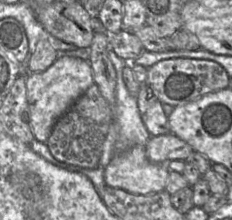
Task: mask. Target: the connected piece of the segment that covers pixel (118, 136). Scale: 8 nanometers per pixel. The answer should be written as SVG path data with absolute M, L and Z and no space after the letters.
M117 75L113 122L109 128L107 137L103 144L103 151L100 158L99 168L95 168L95 169L88 169L88 168L82 168L82 167L77 168L75 165L70 165L67 163L60 162L52 156L46 142L43 143L38 140L33 140L30 143L30 147L35 153L40 155L45 160L52 163L53 165L56 165L58 167L62 167L64 169L71 170L74 172L78 172L78 173L81 172L81 174L84 174L88 179L91 180L91 182L94 184L96 189L101 189L103 187L106 187L103 168L110 162L113 156L115 154L119 154L127 150L130 150L131 148L138 145L145 146L150 137L151 135L146 129L142 121L142 118L140 116L136 98L132 96L128 91L128 88L126 87L126 84L123 80L123 75Z

